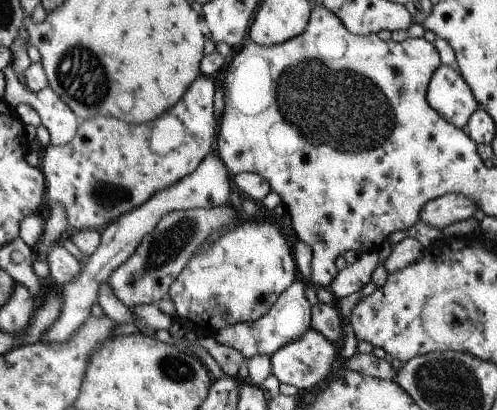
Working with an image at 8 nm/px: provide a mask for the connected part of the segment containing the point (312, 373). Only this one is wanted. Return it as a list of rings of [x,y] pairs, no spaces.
[[[312,329],[307,330],[305,334],[301,334],[293,342],[282,345],[268,358],[271,375],[273,374],[279,383],[295,386],[299,393],[311,392],[312,389],[324,384],[335,368],[338,367],[337,362],[339,361],[333,342],[329,342],[325,336]]]

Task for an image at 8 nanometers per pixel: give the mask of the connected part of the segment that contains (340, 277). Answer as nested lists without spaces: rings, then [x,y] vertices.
[[[378,250],[362,253],[353,264],[337,271],[327,290],[340,299],[355,293],[367,284],[377,266],[379,266]]]

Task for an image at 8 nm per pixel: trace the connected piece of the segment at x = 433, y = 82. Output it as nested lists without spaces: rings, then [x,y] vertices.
[[[440,64],[429,80],[427,105],[444,122],[464,129],[471,114],[478,109],[467,84],[451,66]]]

